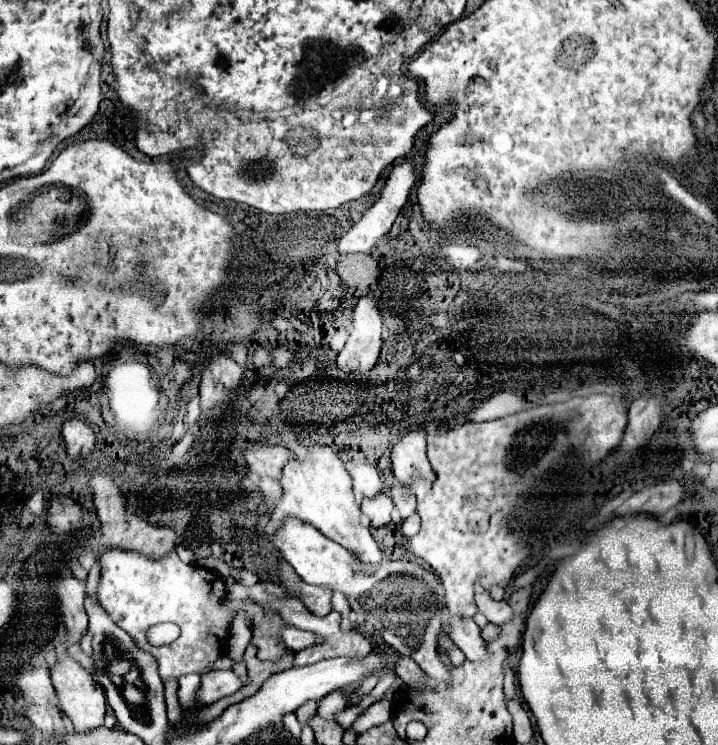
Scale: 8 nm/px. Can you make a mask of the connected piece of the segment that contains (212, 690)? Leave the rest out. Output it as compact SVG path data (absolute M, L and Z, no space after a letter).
M213 669L201 675L201 689L197 691L199 707L211 705L227 695L233 695L233 689L241 689L241 677L233 669Z

